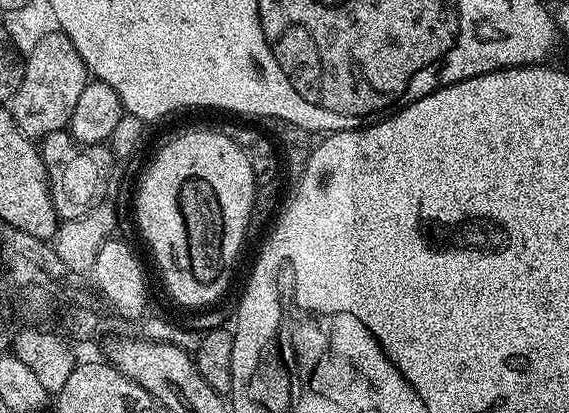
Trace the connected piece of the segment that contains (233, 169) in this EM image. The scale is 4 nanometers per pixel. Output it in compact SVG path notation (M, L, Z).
M223 131L184 132L157 150L136 188L136 224L160 267L160 276L169 294L178 303L200 308L203 304L214 303L227 290L232 280L232 267L248 232L256 191L254 170L250 170L246 154Z

